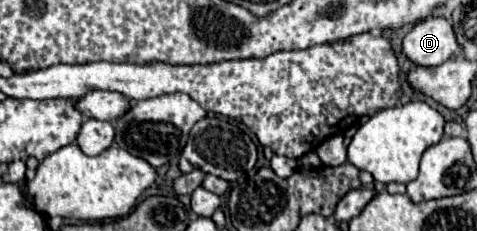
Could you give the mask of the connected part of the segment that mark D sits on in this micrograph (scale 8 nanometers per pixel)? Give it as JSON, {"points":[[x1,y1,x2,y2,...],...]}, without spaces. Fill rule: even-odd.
{"points":[[436,16,420,20,402,40,402,54,416,66,440,66,460,52,452,26]]}

